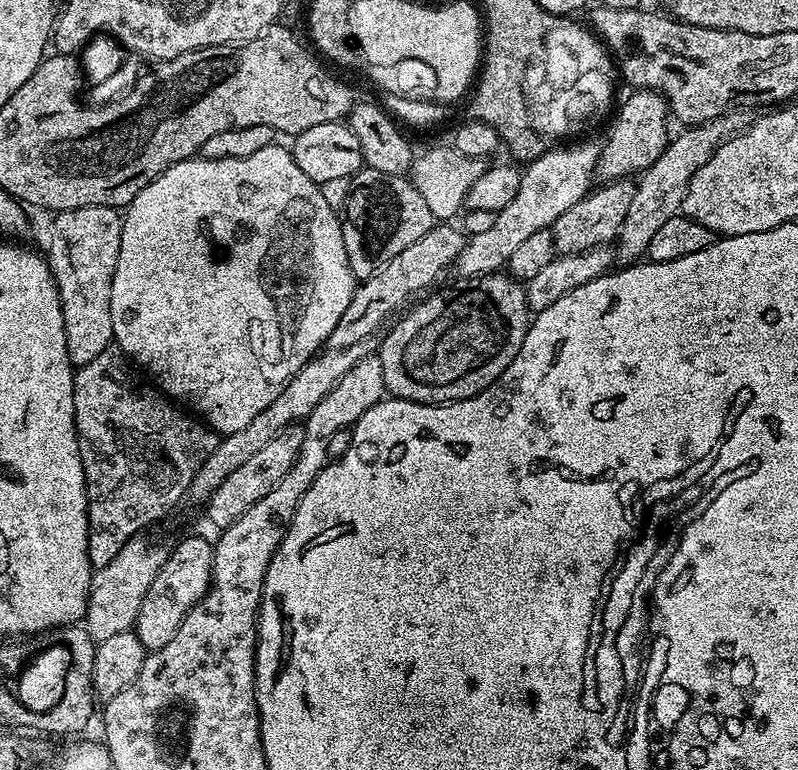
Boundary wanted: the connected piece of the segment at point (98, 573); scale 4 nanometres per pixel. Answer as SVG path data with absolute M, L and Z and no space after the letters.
M141 534L130 538L130 542L118 550L118 558L92 573L88 608L84 611L82 624L97 642L135 629L142 598L146 598L146 590L150 590L154 578L158 578L158 570L162 570L170 551L169 545L155 544L146 537Z

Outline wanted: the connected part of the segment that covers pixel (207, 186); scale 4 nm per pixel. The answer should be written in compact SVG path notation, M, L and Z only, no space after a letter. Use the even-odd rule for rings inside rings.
M276 142L254 154L246 154L246 158L193 158L178 162L154 178L150 186L128 203L122 219L118 266L110 290L110 322L115 347L121 348L137 369L145 368L159 391L195 414L217 434L229 436L250 426L250 422L282 394L292 375L327 345L330 330L338 326L338 318L342 318L346 306L350 306L350 298L356 290L357 281L346 258L337 209L326 206L320 185L306 178L306 174L298 170L298 162L294 162L291 151L287 147L279 148Z

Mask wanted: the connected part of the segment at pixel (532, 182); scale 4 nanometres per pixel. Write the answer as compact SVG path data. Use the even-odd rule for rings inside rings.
M583 140L553 146L521 171L518 194L514 194L510 203L496 213L494 226L490 226L490 230L485 230L483 234L467 237L454 265L457 277L489 276L491 272L501 271L507 265L510 254L518 250L521 242L538 234L538 230L551 229L555 220L562 217L570 206L588 195L596 173L601 145L592 140Z

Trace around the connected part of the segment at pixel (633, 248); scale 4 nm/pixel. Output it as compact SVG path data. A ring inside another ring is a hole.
M735 108L724 116L714 118L705 124L694 124L683 129L681 136L673 135L665 146L664 152L644 172L639 173L635 181L633 198L626 213L625 221L620 226L619 235L614 241L614 256L621 265L627 266L637 263L650 246L650 238L665 223L670 222L684 206L686 190L690 186L690 178L718 150L718 146L737 132L745 132L754 122L754 116L747 108ZM621 260L621 261L620 261Z

